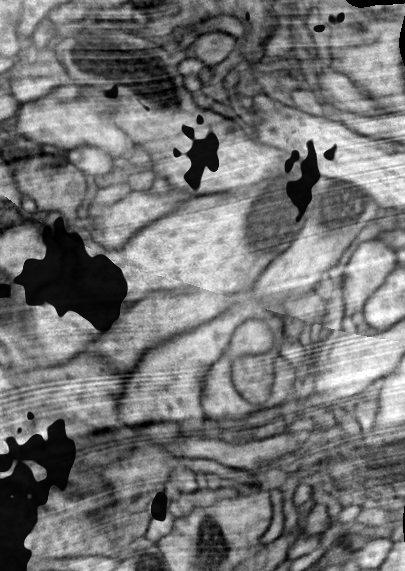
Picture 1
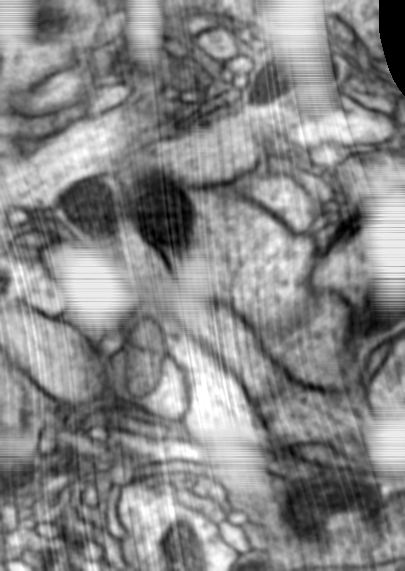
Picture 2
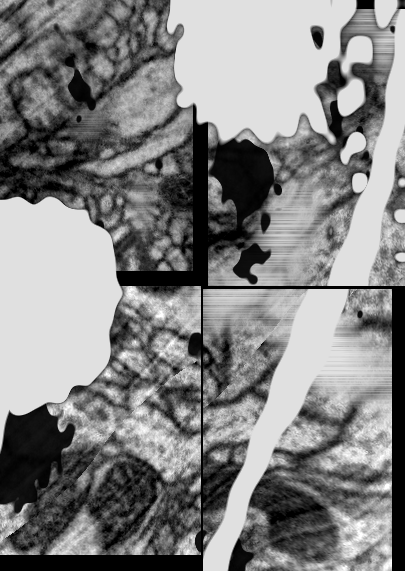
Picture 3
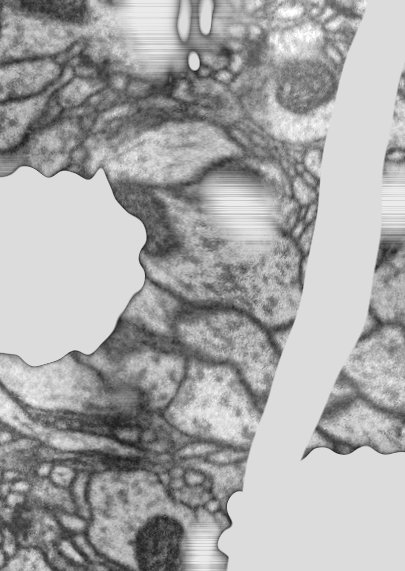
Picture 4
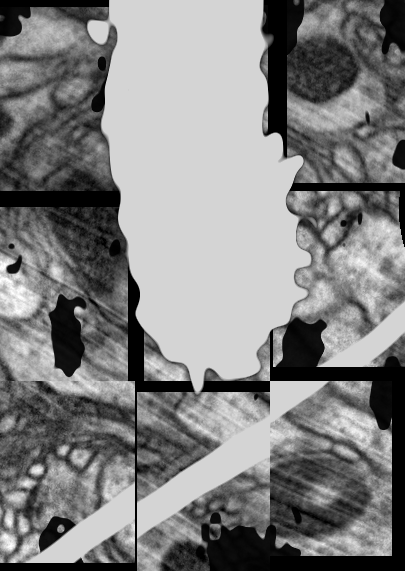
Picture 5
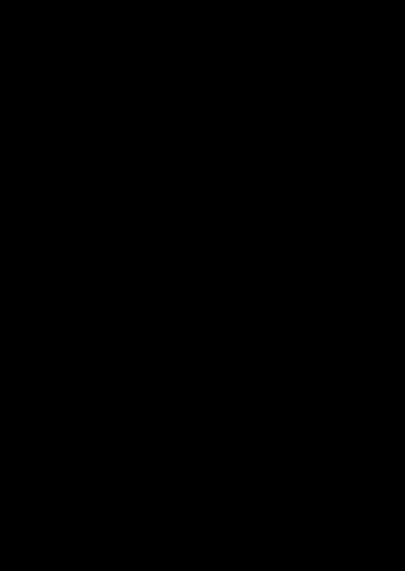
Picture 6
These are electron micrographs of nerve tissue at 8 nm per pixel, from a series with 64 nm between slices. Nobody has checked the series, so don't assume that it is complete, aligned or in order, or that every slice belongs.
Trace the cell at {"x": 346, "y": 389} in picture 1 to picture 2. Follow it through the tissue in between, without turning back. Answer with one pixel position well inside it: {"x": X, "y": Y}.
{"x": 59, "y": 358}

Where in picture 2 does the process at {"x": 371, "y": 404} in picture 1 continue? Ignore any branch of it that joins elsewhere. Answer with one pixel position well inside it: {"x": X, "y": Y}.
{"x": 32, "y": 429}

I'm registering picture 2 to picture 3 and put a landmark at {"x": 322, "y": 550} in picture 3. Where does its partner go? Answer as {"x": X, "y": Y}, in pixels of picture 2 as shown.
{"x": 288, "y": 534}

